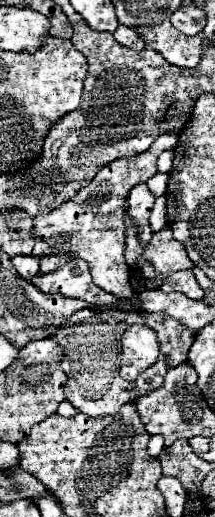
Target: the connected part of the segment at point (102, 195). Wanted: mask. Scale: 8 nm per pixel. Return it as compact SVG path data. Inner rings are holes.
M161 134L157 142L137 158L121 158L107 166L103 166L93 182L87 188L79 190L75 198L69 198L57 210L35 218L35 258L51 256L51 254L71 254L73 258L81 258L89 264L91 276L95 284L117 296L131 298L135 292L129 286L129 266L125 262L125 208L127 196L135 184L145 184L151 176L157 174L157 158L165 150L173 150L177 146L175 134Z

